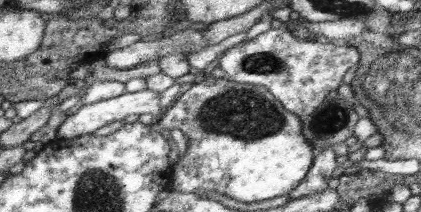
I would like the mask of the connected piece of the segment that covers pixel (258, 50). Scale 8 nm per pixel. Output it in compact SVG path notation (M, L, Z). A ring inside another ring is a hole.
M275 24L270 30L226 50L217 65L228 80L264 86L286 110L304 117L316 111L331 90L342 83L346 71L360 59L361 52L354 46L298 39L290 29Z

